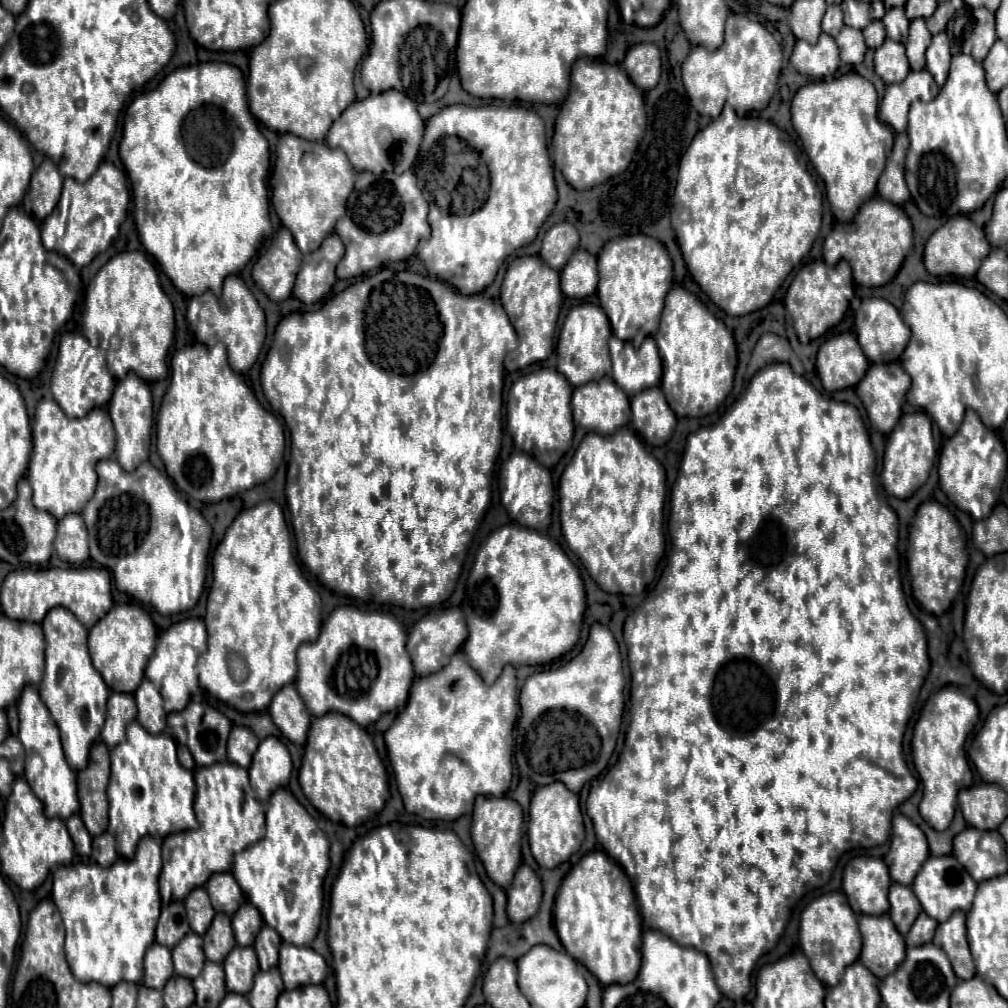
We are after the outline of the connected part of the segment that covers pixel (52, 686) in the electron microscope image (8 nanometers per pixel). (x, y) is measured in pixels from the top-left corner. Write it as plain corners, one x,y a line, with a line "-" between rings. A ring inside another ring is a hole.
51,609
43,619
45,631
45,673
39,685
41,699
45,701
55,725
59,727
65,759
75,771
85,765
85,753
89,745
99,739
101,725
105,721
105,703
109,689
103,677
93,669
87,651
87,629
69,613
69,609

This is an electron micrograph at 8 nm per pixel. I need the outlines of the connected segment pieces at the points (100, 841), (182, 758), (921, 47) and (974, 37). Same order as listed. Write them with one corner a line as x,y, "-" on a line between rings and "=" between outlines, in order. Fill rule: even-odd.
105,831
97,837
93,837
93,859
101,865
101,867
107,867
111,865
115,859
117,859
117,851
115,851
115,837
=
179,745
179,747
177,747
177,759
179,759
179,763
181,763
185,769
189,769
189,771
195,769
193,757
191,757
191,753
189,753
189,749
187,749
185,745
=
921,19
911,21
909,39
905,43
905,49
907,49
907,59
913,71
925,69
925,51
929,47
929,41
931,41
931,33
927,31
925,21
=
973,9
973,17
975,17
975,25
969,35
969,39
971,39
971,53
969,55
975,57
975,61
983,61
987,57
987,51
991,49
991,45
997,39
995,17
987,9

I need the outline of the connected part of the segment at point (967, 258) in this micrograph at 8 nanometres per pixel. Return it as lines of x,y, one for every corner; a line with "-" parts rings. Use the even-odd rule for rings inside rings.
967,215
951,217
945,225
941,225
925,243
925,267
931,275
959,275
959,277
973,277
981,265
981,261
989,253
989,241
981,227
977,227

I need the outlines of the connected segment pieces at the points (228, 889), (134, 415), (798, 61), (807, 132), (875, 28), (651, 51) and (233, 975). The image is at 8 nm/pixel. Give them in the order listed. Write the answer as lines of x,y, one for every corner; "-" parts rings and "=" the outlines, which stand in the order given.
225,871
225,873
215,873
207,885
205,885
207,893
209,893
209,899
211,899
211,905
217,913
227,913
227,915
233,915
241,901
243,901
243,893
241,893
241,887
237,885
235,877
231,871
=
129,373
115,387
115,393
109,401
109,415
113,419
115,433
117,433
117,447
115,447
117,461
125,471
133,471
139,463
147,461
149,457
151,427
153,427
153,399
151,399
149,383
139,379
135,373
=
821,33
815,45
799,39
793,47
789,61
803,75
829,79
835,75
839,67
839,53
837,53
835,39
829,37
827,33
=
847,73
833,81
809,83
793,97
793,127
801,137
815,173
825,183
827,201
839,221
849,221
861,203
875,195
877,177
891,153
895,131
879,121
877,109
877,91
873,83
859,73
=
871,21
865,29
863,29
863,37
869,49
877,49
881,47
881,43
885,41
885,27
881,21
=
639,43
627,51
627,75
643,91
657,85
661,75
661,55
653,43
=
233,947
229,957
223,963
225,969
225,985
227,991
247,995
253,987
253,977
259,971
257,955
253,947

